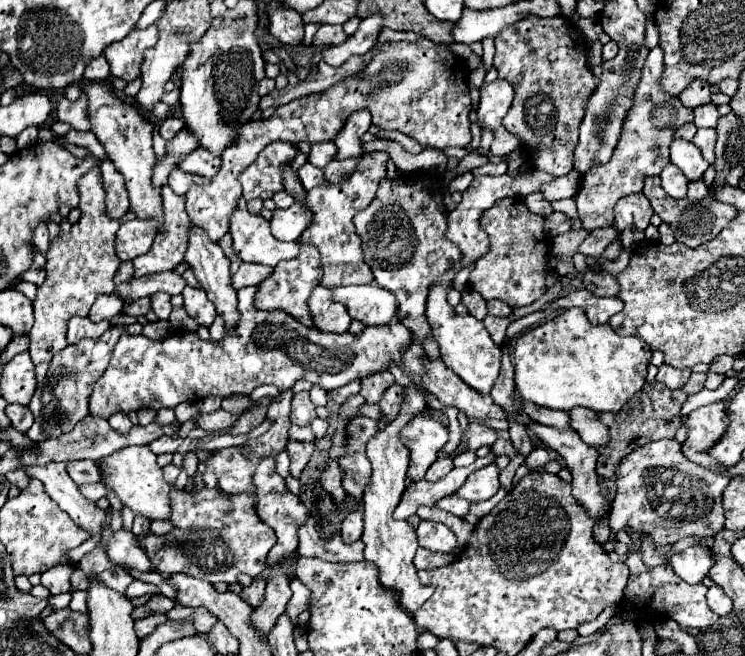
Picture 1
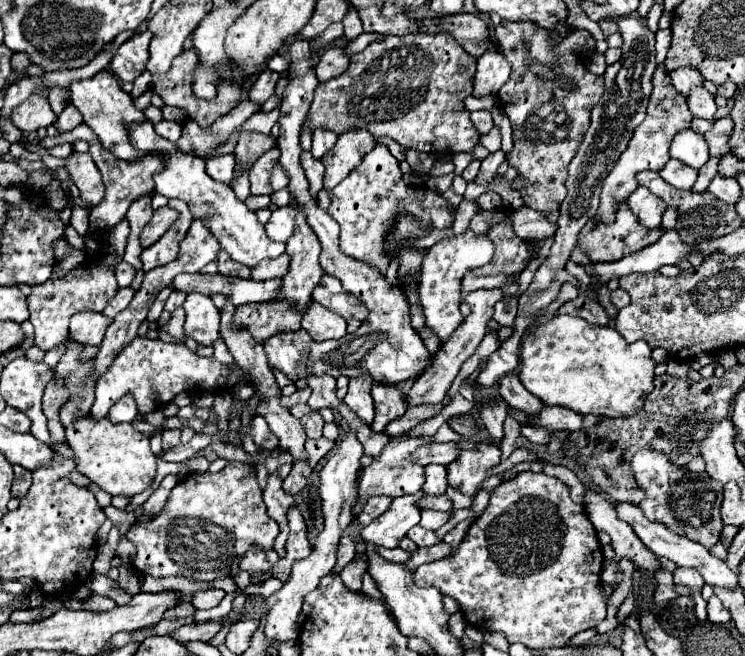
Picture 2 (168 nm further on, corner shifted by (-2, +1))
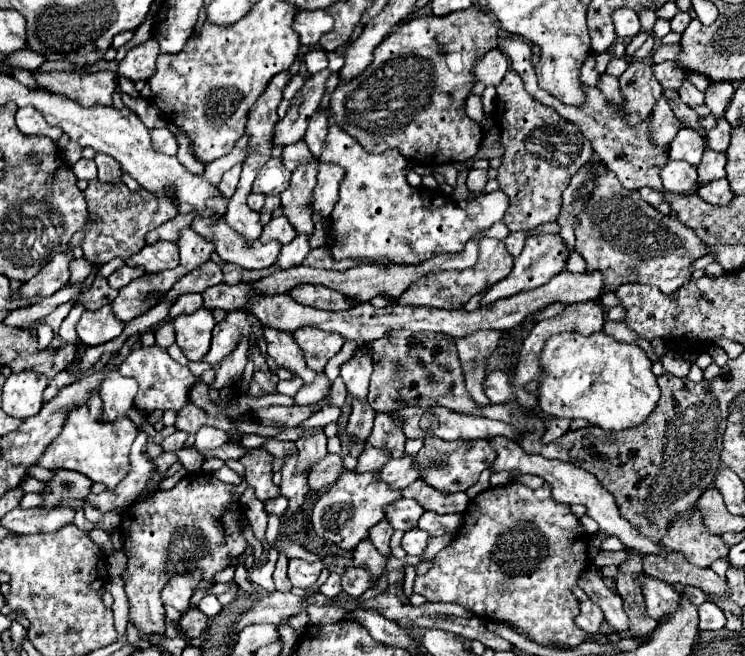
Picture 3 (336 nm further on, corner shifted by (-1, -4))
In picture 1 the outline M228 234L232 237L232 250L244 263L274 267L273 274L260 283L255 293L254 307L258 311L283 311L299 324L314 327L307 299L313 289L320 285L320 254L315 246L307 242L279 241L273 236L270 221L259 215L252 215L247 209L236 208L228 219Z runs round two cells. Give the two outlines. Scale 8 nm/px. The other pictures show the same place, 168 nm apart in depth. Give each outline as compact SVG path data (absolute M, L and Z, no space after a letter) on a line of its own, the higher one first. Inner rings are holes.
M236 208L228 219L228 234L232 237L232 250L244 263L275 267L279 262L295 259L299 255L297 242L279 241L273 236L270 221L259 215L252 215L247 209Z
M301 240L299 244L299 255L295 259L286 262L279 262L274 267L273 274L260 283L255 293L254 307L258 311L283 311L284 314L291 315L299 324L307 327L314 327L310 311L307 306L307 299L311 296L313 289L320 285L322 270L320 270L320 254L315 246Z

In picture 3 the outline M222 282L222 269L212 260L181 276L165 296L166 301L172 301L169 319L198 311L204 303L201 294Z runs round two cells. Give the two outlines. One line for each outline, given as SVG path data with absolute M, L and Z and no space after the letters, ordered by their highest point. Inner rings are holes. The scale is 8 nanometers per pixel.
M209 260L207 263L194 269L194 271L189 271L187 275L181 276L181 279L177 280L165 298L166 301L175 301L183 294L202 294L204 291L207 291L209 287L215 287L222 282L223 272L221 267L219 267L217 263L214 263L214 261Z
M187 293L172 301L169 311L169 319L175 319L180 315L193 313L203 307L204 299L199 293Z

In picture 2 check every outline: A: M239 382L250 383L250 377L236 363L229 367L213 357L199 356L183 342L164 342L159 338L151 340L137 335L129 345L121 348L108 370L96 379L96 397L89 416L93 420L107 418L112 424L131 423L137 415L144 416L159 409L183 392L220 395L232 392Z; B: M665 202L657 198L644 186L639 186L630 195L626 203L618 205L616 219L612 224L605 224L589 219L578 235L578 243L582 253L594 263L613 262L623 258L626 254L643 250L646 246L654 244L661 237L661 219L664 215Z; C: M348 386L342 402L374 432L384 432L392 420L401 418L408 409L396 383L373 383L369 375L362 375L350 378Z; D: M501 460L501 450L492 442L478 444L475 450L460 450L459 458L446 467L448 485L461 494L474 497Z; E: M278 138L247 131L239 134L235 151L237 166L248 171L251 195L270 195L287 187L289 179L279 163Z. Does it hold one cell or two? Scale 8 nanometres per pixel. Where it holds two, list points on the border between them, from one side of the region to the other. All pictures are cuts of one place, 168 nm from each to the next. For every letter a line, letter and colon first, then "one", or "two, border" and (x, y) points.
A: two, border (138, 414), (132, 396), (127, 393), (108, 410), (107, 417)
B: two, border (627, 203), (630, 211), (642, 225), (650, 229), (660, 226)
C: two, border (374, 383), (370, 390), (374, 411), (370, 426)
D: one
E: two, border (275, 147), (265, 151), (247, 170)

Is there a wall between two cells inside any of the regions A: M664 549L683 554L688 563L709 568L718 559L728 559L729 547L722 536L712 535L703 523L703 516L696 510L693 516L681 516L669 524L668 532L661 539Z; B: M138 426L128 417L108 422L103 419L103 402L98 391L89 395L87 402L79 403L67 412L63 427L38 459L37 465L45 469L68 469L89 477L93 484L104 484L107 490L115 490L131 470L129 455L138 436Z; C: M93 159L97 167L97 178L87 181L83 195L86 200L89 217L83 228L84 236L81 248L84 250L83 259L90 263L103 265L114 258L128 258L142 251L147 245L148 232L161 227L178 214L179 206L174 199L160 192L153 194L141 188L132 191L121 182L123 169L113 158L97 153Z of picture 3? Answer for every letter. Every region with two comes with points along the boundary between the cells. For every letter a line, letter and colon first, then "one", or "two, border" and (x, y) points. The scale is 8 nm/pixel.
A: one
B: one
C: two, border (96, 178), (101, 181), (121, 182)

